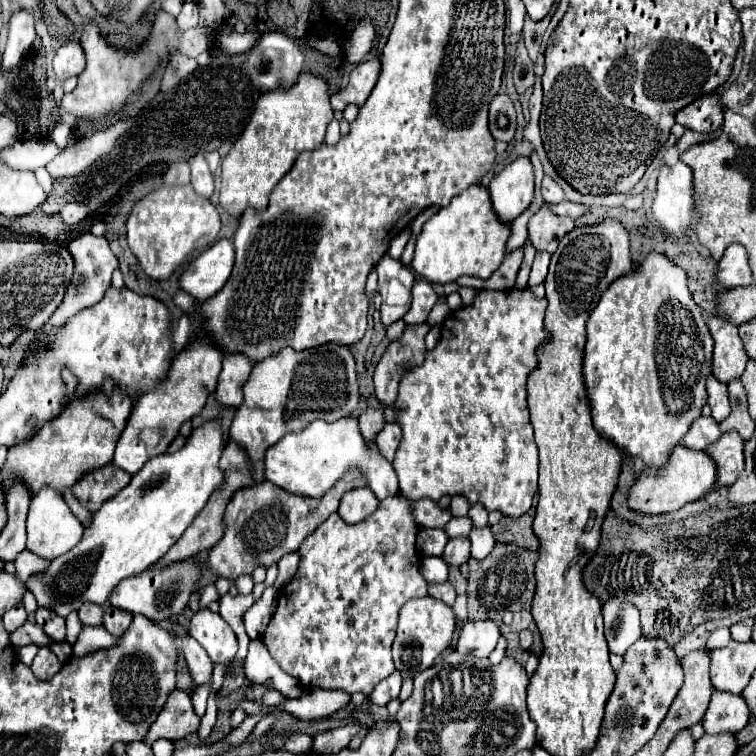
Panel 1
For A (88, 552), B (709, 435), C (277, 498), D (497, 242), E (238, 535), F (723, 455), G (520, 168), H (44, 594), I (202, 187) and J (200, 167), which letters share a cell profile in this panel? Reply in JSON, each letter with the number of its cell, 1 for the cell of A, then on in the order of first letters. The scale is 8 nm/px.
{"A":1,"B":2,"C":3,"D":4,"E":3,"F":5,"G":6,"H":1,"I":7,"J":7}

